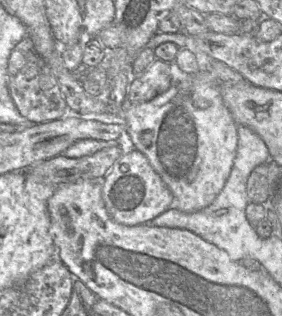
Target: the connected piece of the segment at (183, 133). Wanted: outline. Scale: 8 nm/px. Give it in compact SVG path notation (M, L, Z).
M199 71L197 74L190 75L192 75L192 77L189 80L178 84L172 84L172 86L167 91L150 101L134 104L125 100L120 108L120 111L117 113L125 118L127 122L126 128L136 150L145 155L152 168L171 191L173 195L171 209L177 209L187 213L203 210L212 204L217 196L221 193L230 176L236 157L238 144L238 125L223 101L223 97L220 91L221 83L218 82L217 79L215 79L215 77L208 72Z

